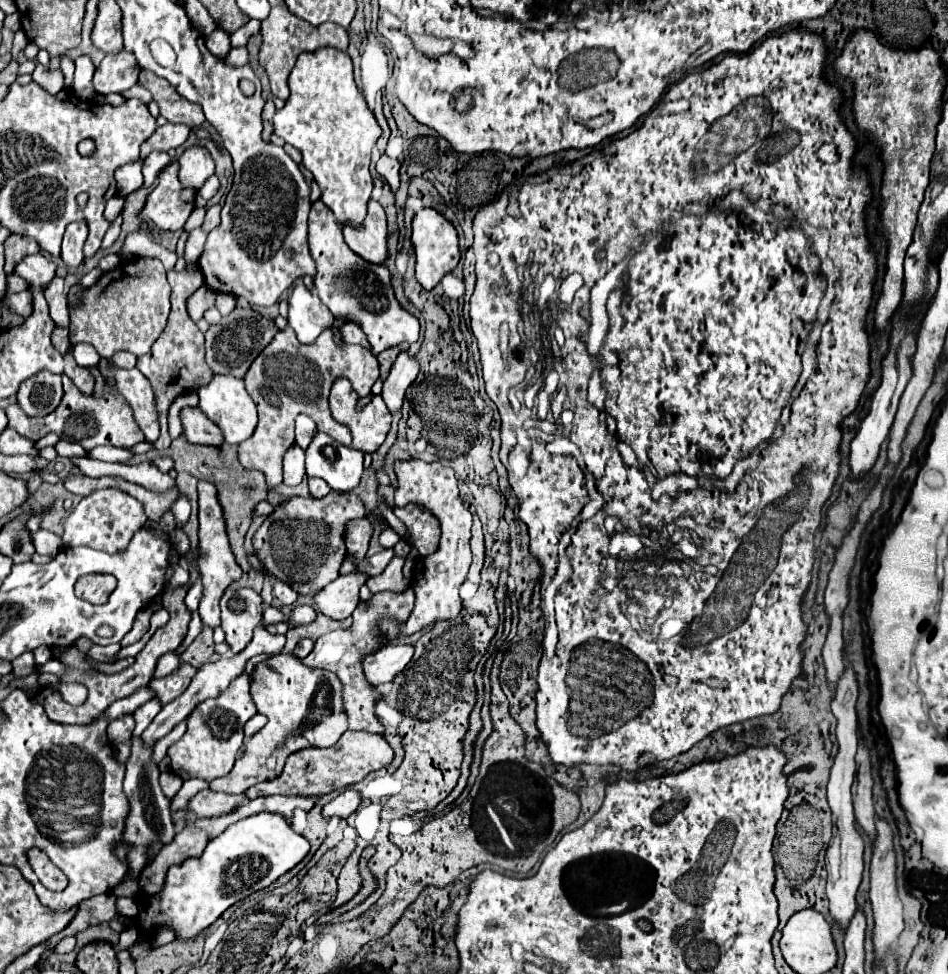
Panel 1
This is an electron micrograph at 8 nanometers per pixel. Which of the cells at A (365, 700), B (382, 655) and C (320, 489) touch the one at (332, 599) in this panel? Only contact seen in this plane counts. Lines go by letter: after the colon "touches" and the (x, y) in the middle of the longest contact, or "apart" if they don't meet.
A: touches (355, 608)
B: apart
C: apart

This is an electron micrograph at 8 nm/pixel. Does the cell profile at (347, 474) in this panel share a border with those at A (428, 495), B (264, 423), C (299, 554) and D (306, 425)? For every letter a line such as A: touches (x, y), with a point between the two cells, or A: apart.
A: apart
B: touches (334, 438)
C: touches (342, 491)
D: touches (311, 440)

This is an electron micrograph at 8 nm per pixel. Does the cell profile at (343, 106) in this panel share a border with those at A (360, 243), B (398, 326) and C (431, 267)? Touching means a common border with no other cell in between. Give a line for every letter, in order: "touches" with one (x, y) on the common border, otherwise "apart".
A: touches (364, 219)
B: touches (330, 212)
C: apart

